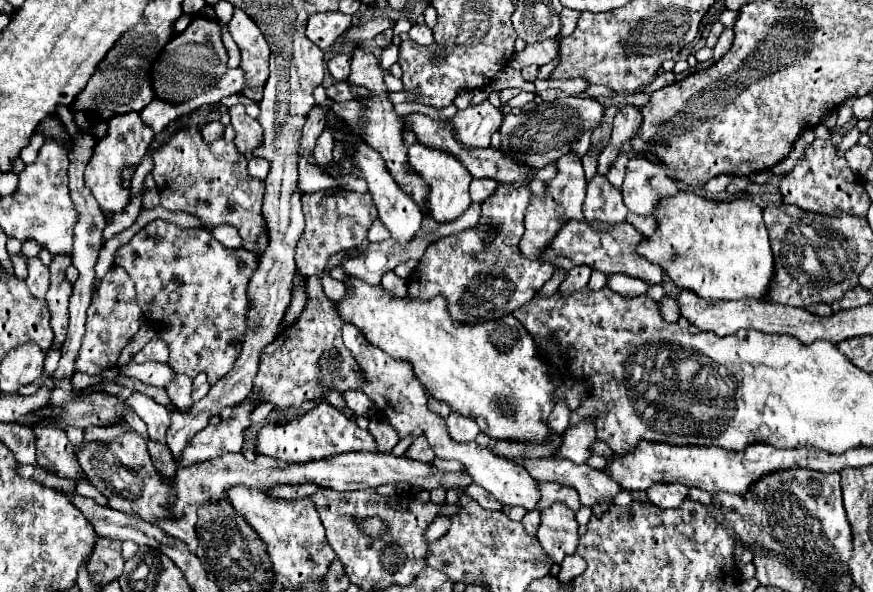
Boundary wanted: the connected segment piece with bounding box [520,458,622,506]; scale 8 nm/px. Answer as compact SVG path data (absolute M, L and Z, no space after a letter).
M538 458L538 460L520 460L520 464L530 472L538 482L560 482L562 486L576 488L580 502L586 506L608 502L612 504L616 494L622 490L606 472L594 470L588 464L574 464L566 458Z

